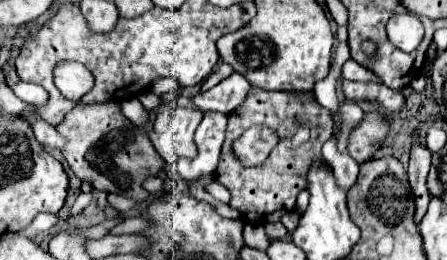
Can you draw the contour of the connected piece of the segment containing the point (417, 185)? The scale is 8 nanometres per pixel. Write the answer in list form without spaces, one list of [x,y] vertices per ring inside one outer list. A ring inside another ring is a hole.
[[[413,141],[411,147],[411,159],[407,167],[407,179],[411,183],[411,193],[415,199],[415,225],[421,223],[427,205],[429,205],[429,191],[427,191],[427,173],[431,165],[431,153],[417,141]]]

